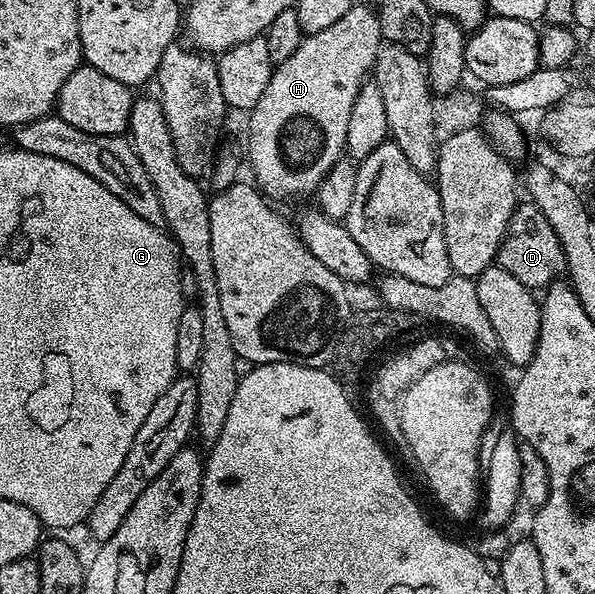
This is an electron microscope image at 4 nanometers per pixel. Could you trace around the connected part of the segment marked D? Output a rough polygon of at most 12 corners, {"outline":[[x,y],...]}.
{"outline":[[532,203],[516,204],[497,264],[543,291],[564,272],[562,245]]}

